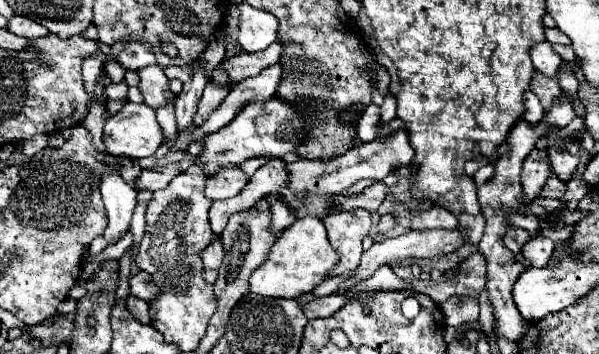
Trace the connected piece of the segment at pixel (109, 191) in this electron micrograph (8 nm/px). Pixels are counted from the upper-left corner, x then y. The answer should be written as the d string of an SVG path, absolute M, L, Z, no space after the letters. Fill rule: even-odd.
M105 174L101 182L103 204L109 214L109 224L103 232L109 244L115 244L131 226L131 216L137 204L137 190L127 186L119 174Z

